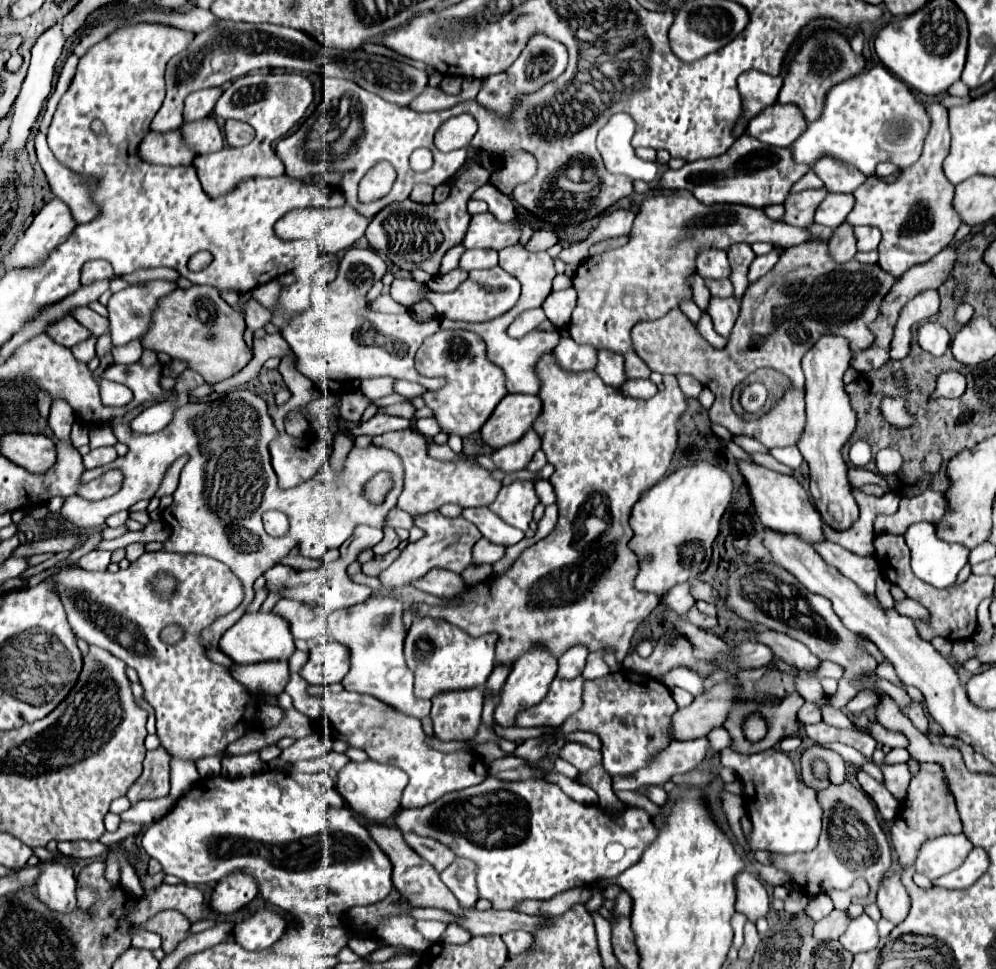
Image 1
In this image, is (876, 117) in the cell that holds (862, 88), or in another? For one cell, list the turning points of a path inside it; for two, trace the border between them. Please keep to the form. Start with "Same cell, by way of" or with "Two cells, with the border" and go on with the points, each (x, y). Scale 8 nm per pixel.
Same cell, by way of (876, 101)

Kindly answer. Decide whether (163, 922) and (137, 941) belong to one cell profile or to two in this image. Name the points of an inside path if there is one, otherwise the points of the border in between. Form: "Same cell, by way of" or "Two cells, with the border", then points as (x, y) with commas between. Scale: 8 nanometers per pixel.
Two cells, with the border (138, 928), (141, 930), (148, 930), (151, 932), (158, 933), (158, 935), (160, 935), (161, 937), (161, 942), (163, 946)

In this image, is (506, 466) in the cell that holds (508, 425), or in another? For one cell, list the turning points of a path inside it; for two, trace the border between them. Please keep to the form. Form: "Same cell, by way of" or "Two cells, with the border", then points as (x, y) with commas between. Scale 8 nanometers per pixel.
Two cells, with the border (491, 451), (515, 443), (520, 437), (524, 436), (524, 433), (528, 432), (528, 429), (533, 428)

